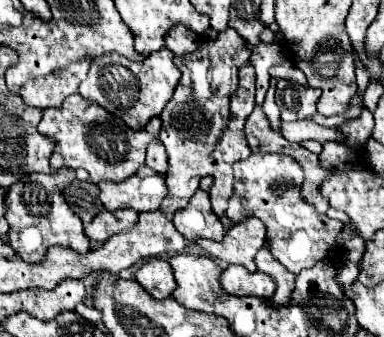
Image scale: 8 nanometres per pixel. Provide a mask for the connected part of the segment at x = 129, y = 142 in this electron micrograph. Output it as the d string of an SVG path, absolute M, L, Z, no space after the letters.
M69 95L61 107L57 109L45 109L41 123L37 129L55 141L55 151L51 155L51 167L71 167L79 169L83 167L93 183L101 181L125 181L127 177L135 175L139 167L145 165L145 151L151 141L159 137L161 121L159 117L153 117L143 131L133 131L119 121L119 117L111 117L103 107L89 103L87 99L75 95Z

